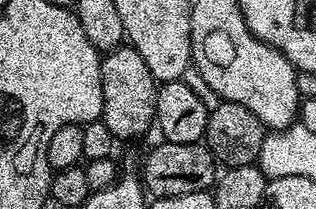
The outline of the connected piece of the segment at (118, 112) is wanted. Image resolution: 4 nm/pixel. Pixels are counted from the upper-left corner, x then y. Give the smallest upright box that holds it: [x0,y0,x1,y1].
[100,44,156,139]

